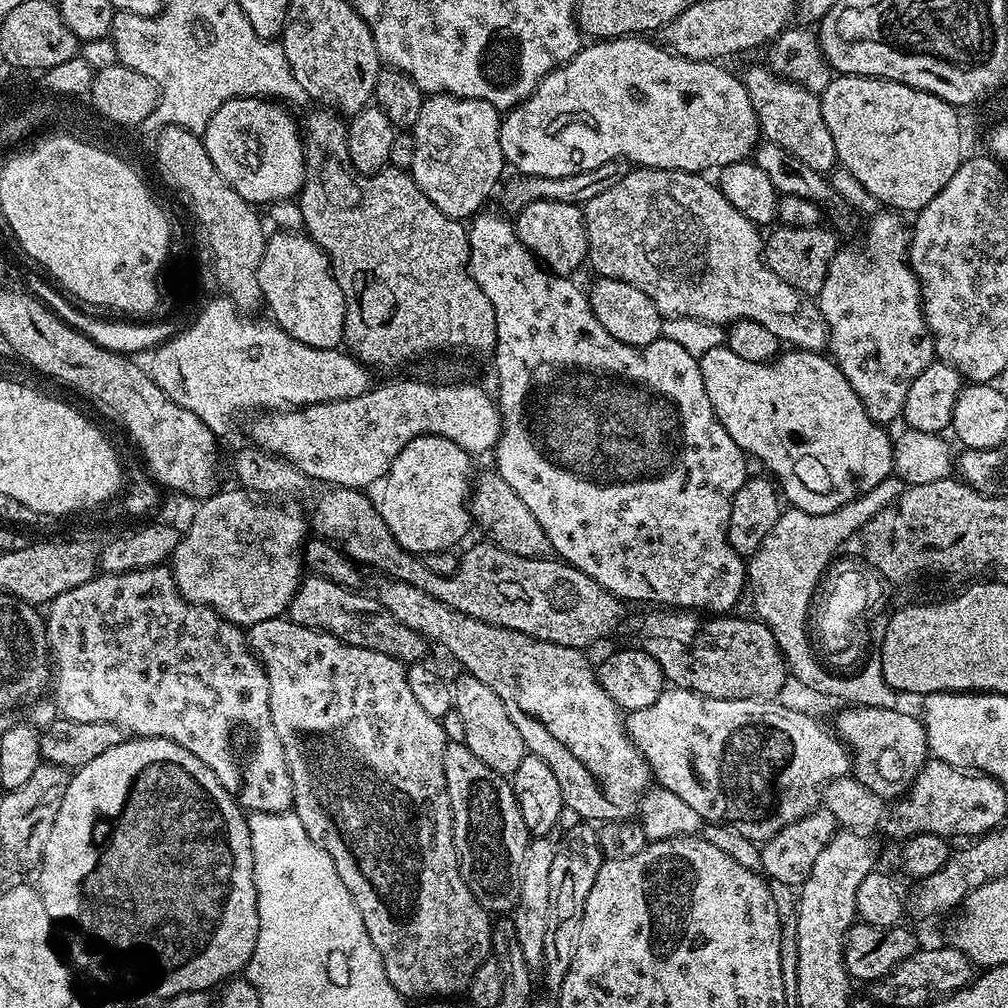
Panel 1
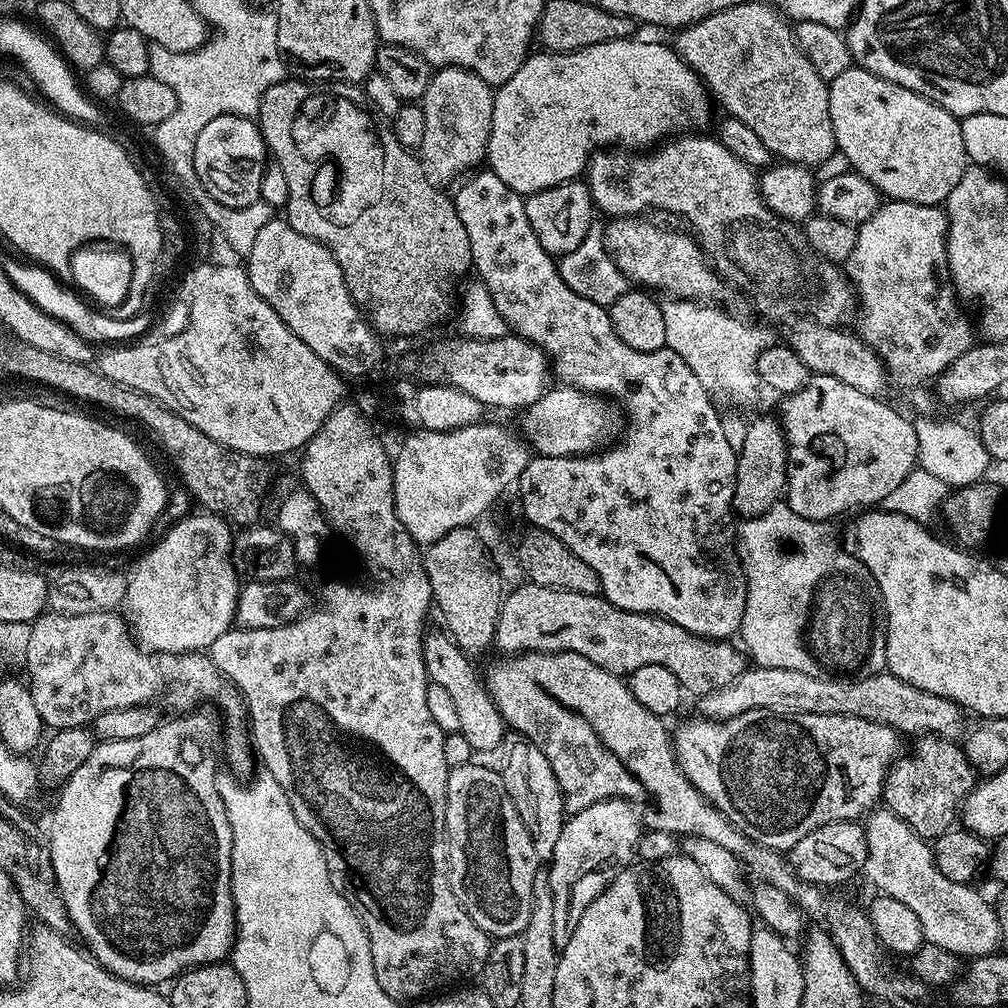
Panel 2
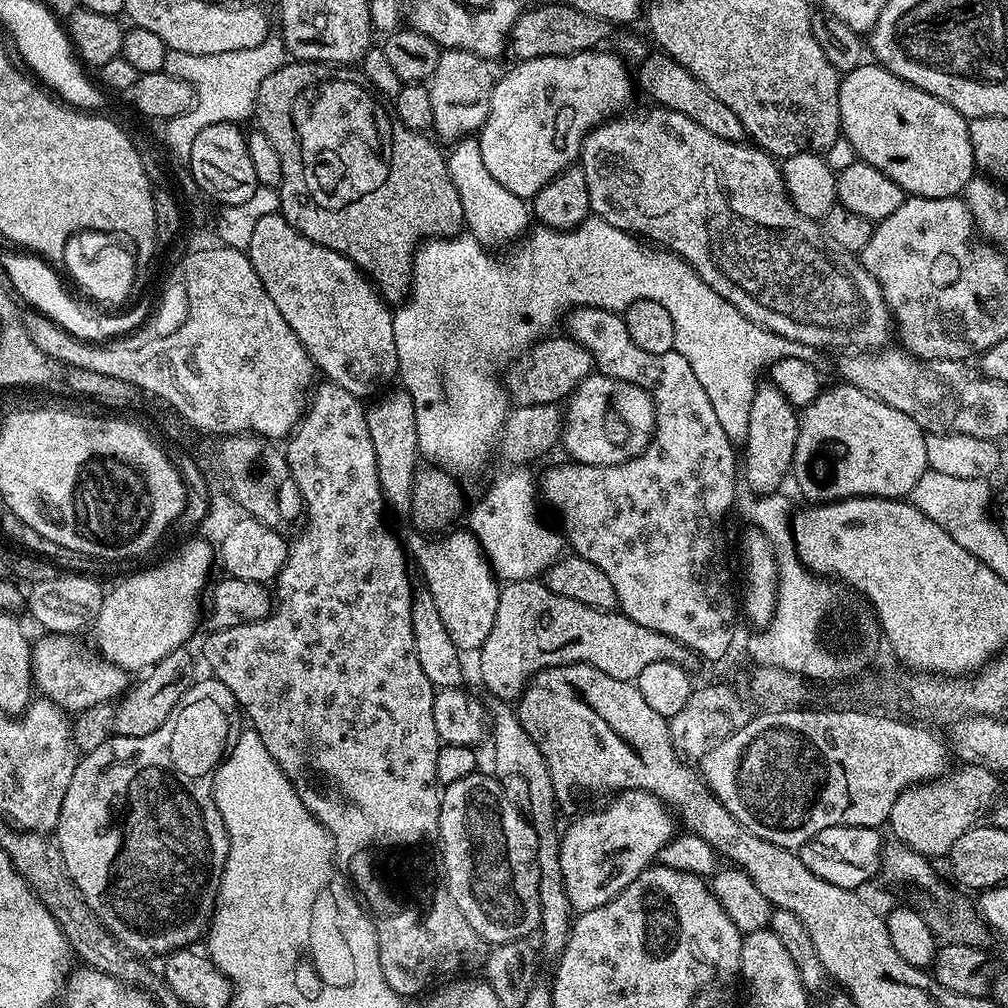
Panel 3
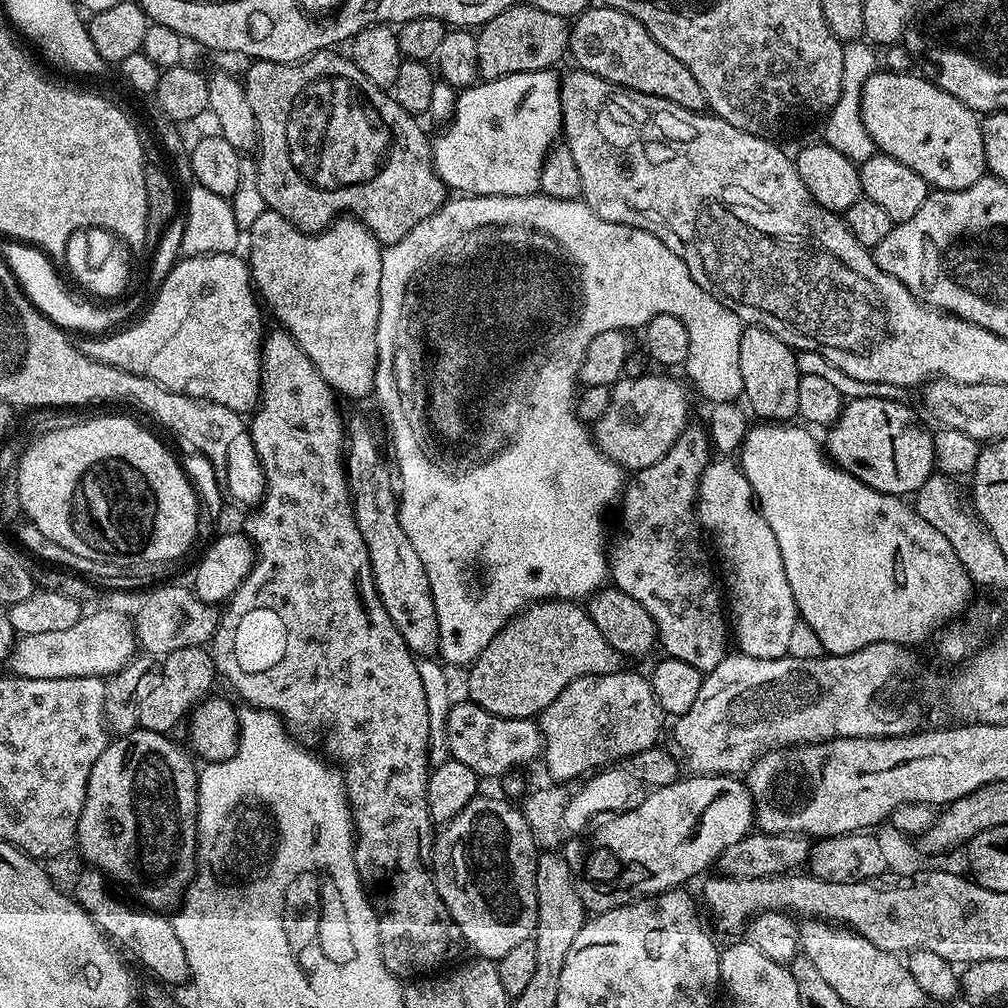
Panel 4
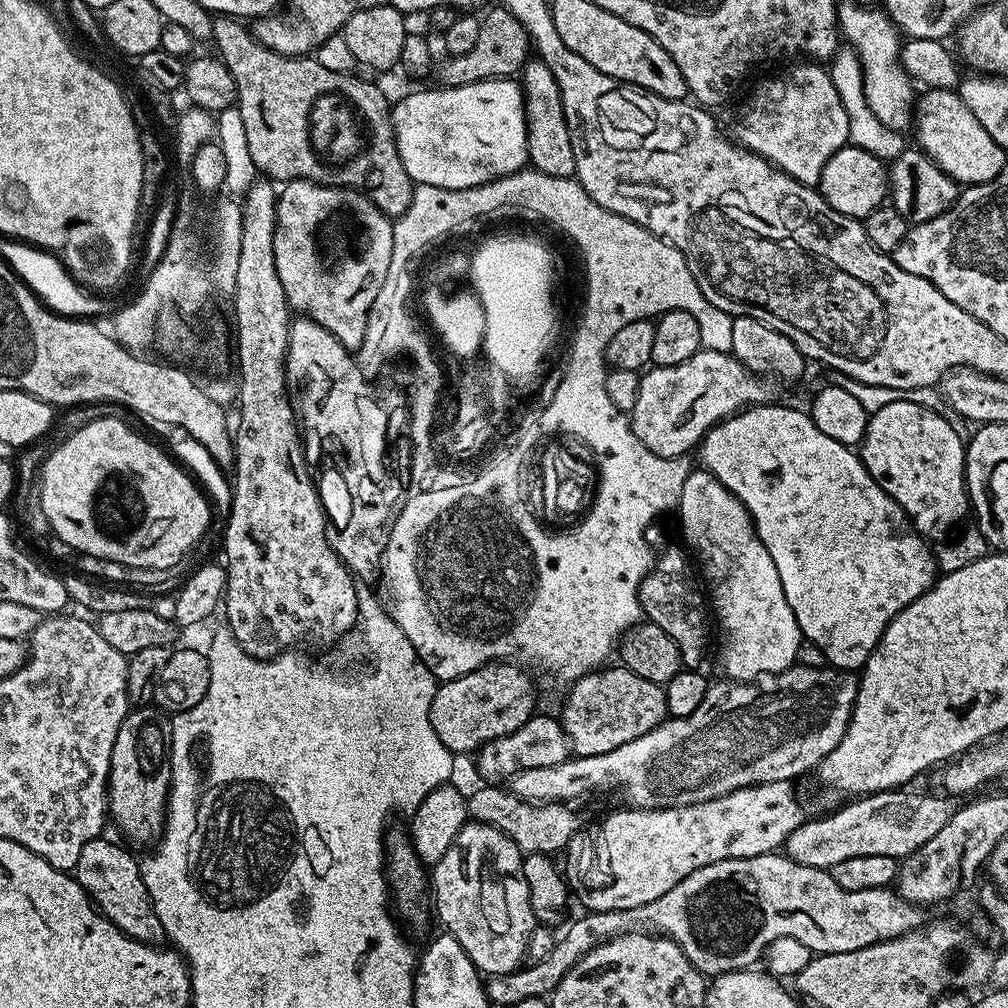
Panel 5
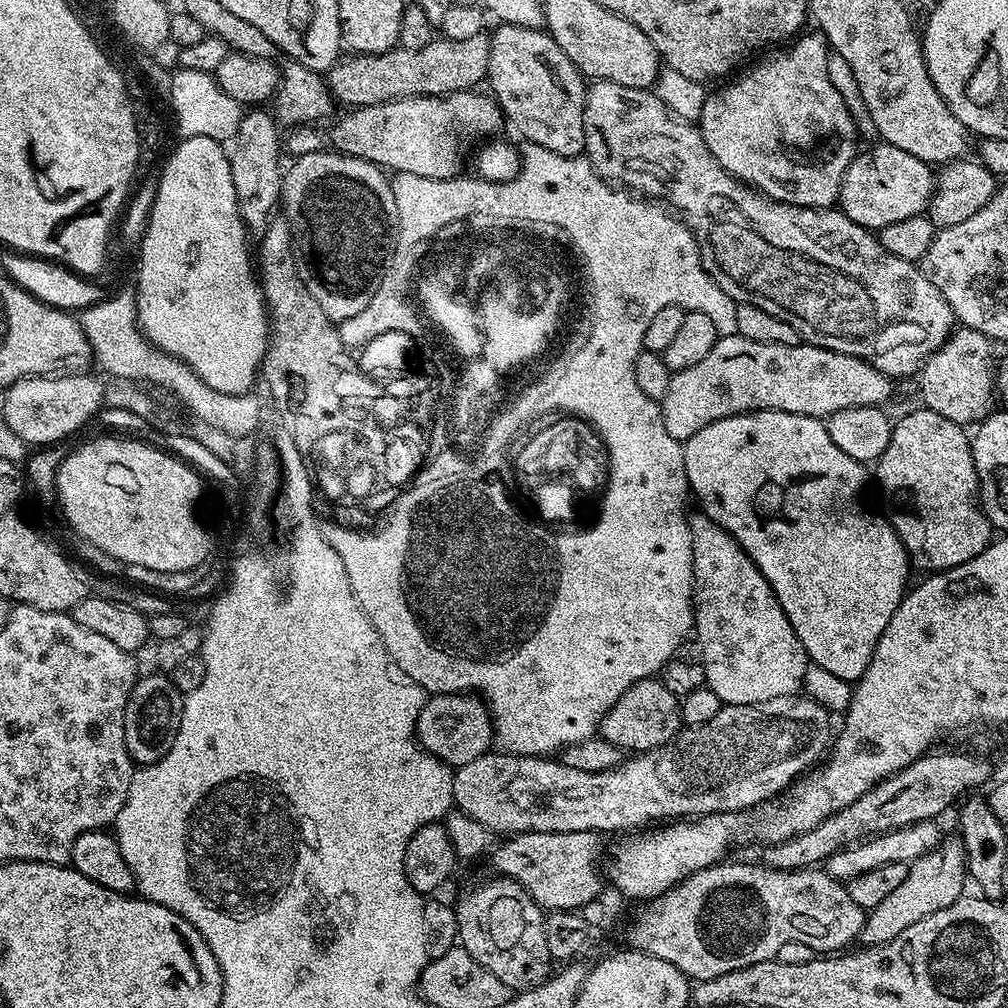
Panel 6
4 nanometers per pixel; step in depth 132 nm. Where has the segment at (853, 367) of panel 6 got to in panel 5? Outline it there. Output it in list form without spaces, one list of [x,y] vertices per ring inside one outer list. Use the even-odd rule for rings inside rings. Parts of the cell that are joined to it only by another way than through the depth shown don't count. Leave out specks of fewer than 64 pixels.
[[[701,348],[678,366],[652,366],[641,375],[630,423],[636,437],[654,454],[684,458],[715,424],[743,409],[769,403],[773,396],[768,384],[731,352]]]

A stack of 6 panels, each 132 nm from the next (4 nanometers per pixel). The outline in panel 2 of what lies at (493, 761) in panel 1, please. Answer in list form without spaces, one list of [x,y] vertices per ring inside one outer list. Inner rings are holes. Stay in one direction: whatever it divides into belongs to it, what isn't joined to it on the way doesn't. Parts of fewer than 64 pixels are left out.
[[[443,631],[440,632],[434,633],[433,636],[425,635],[422,640],[424,665],[428,671],[429,681],[444,687],[450,693],[450,699],[454,702],[454,710],[458,710],[460,732],[466,738],[466,742],[470,742],[473,753],[488,752],[491,748],[496,747],[499,749],[505,743],[504,732],[506,733],[502,714],[496,708],[492,697],[488,695],[485,681],[481,673],[480,676],[476,673],[470,656],[455,643],[452,636]]]

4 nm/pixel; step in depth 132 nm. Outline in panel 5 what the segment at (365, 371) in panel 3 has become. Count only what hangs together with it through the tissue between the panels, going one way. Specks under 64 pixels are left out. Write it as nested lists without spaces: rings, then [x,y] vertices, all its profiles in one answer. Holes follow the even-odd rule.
[[[289,180],[279,189],[276,202],[276,229],[274,230],[274,266],[282,278],[288,307],[301,317],[318,322],[342,346],[356,350],[366,334],[367,315],[378,297],[394,250],[393,221],[378,210],[363,191],[351,186],[315,184],[312,180]]]

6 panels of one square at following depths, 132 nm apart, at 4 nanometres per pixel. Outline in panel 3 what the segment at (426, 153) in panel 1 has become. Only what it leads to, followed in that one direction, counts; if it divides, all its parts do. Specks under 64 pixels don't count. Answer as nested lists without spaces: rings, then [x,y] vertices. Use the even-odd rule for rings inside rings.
[[[445,48],[441,51],[438,66],[434,66],[434,74],[431,80],[427,81],[430,103],[434,109],[432,128],[441,141],[452,142],[457,138],[479,133],[483,128],[490,114],[492,101],[492,67],[489,61],[473,52],[457,48]]]

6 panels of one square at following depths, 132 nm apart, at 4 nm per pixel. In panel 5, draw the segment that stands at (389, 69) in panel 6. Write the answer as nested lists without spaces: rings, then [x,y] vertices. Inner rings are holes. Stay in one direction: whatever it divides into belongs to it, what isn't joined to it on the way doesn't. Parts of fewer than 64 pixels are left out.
[[[496,6],[496,8],[490,9],[488,13],[483,13],[477,44],[466,54],[449,56],[439,65],[439,83],[446,88],[461,88],[462,86],[470,86],[479,80],[512,78],[523,69],[529,59],[528,32],[504,7]]]

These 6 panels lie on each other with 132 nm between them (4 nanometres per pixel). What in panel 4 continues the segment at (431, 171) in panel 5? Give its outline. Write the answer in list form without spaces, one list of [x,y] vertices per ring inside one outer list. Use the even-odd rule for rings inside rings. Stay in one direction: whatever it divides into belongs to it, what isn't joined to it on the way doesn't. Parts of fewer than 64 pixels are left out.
[[[534,70],[533,72],[519,72],[509,76],[500,76],[496,80],[484,80],[477,82],[470,88],[463,89],[456,97],[456,109],[451,120],[443,127],[444,132],[440,132],[431,141],[432,165],[436,168],[436,173],[442,178],[444,187],[455,190],[460,194],[470,196],[490,196],[499,198],[501,196],[531,196],[540,187],[540,175],[544,158],[548,151],[557,143],[562,132],[562,104],[560,102],[560,82],[561,77],[555,76],[557,73],[552,70]]]

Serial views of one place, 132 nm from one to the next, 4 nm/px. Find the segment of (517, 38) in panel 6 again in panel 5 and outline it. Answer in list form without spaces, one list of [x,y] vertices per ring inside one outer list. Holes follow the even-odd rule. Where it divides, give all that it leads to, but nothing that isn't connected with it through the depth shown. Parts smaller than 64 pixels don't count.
[[[532,58],[524,65],[523,76],[528,164],[542,174],[554,174],[554,178],[575,177],[574,146],[570,142],[570,130],[566,126],[566,114],[562,110],[562,94],[558,94],[558,82],[554,82],[554,74],[538,58]]]

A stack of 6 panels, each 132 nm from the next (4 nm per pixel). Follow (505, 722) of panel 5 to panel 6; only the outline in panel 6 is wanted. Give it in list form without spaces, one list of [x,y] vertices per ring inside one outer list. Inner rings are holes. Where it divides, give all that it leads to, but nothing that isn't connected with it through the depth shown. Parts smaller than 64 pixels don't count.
[[[438,692],[429,695],[416,719],[416,738],[419,747],[455,770],[474,762],[490,751],[494,744],[492,714],[487,704],[476,694]]]

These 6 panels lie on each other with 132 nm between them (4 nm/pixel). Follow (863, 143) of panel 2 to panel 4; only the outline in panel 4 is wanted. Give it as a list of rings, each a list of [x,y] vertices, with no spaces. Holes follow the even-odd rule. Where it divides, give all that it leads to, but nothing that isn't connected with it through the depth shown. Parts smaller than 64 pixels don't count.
[[[877,70],[860,92],[860,109],[877,149],[898,158],[902,166],[910,166],[914,174],[922,174],[933,189],[966,190],[985,176],[988,163],[982,146],[981,117],[931,79]]]

